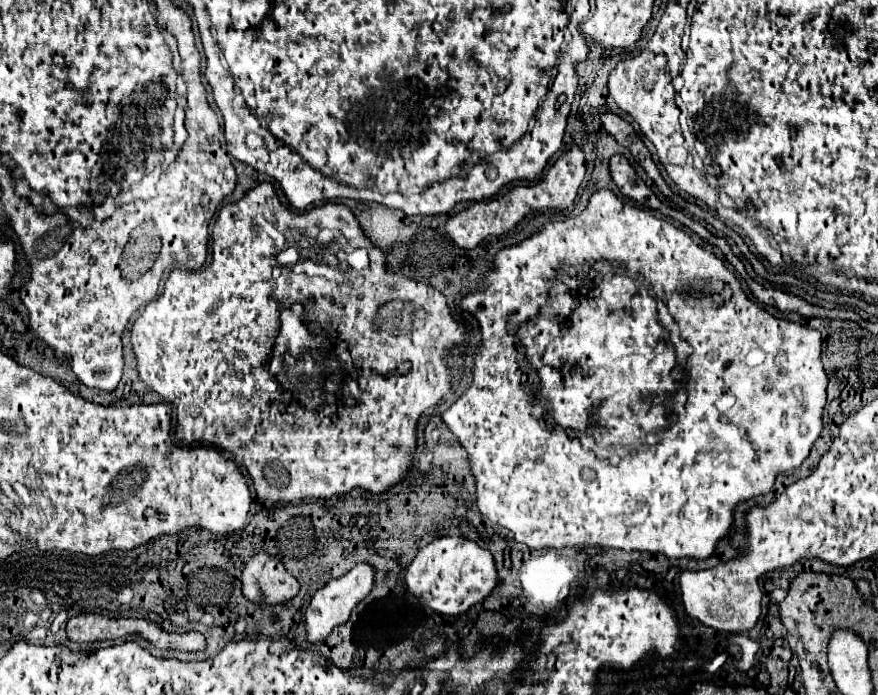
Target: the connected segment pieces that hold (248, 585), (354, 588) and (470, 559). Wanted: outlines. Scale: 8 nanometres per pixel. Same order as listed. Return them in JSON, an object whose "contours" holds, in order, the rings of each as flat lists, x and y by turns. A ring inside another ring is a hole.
{"contours":[[[259,552,249,560,241,574,243,596,253,604,287,604,299,592,299,582,285,570,285,566]],[[355,564,345,576,329,580,321,590,317,590,317,594,311,598,311,602,305,610,305,632,307,632,309,644,323,642,333,632,333,628,345,624,349,620,349,614,357,606,357,602,367,598,369,592,373,590,375,572,377,572,377,568,371,564]],[[443,536,437,538,433,542,429,542,427,546,423,546,417,556,413,558,413,562,407,568,405,574,405,584,409,588,409,592,413,596,417,596,419,602,423,602,425,606,431,606,435,612,439,614,447,614,447,616,461,616,465,614,473,604,483,602,499,584,497,578,497,568,495,568,495,560,493,554,481,546,477,546,473,540,467,540,462,536]]]}

